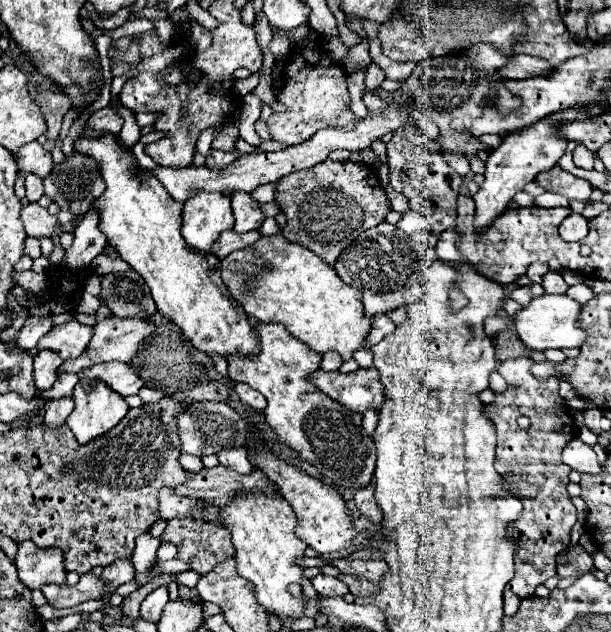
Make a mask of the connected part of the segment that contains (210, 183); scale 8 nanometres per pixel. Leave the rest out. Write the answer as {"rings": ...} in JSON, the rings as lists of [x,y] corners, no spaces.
{"rings":[[[395,98],[389,102],[389,108],[385,110],[385,114],[369,114],[367,118],[361,118],[353,130],[343,130],[343,128],[325,128],[319,130],[315,136],[311,136],[311,140],[305,140],[303,144],[297,146],[289,146],[287,150],[281,152],[259,152],[259,154],[245,154],[239,156],[227,170],[223,172],[215,172],[209,170],[207,166],[195,168],[195,166],[187,166],[187,168],[165,168],[165,166],[157,166],[155,170],[151,170],[153,176],[157,176],[157,180],[165,186],[165,190],[171,194],[173,200],[185,202],[187,198],[191,198],[193,192],[235,192],[235,190],[243,190],[243,192],[253,192],[257,186],[267,184],[267,182],[277,182],[281,176],[297,172],[301,168],[311,168],[319,162],[323,162],[333,150],[363,150],[367,148],[373,140],[381,138],[383,134],[395,132],[401,124],[405,122],[415,122],[409,114],[401,112],[399,106],[401,104],[409,104],[409,100],[403,98]]]}

